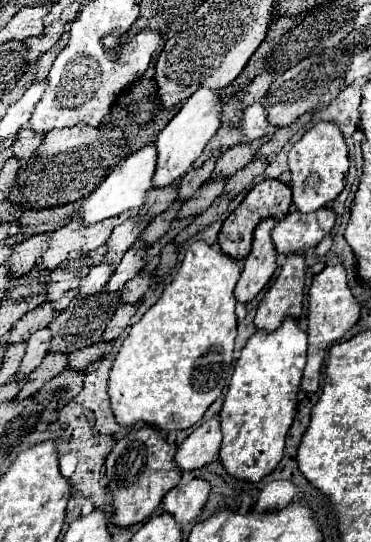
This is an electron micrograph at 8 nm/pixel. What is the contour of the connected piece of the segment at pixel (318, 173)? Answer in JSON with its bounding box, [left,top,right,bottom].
[288,122,350,212]

